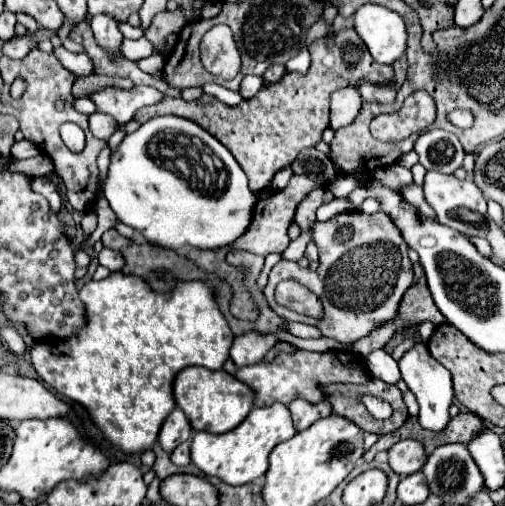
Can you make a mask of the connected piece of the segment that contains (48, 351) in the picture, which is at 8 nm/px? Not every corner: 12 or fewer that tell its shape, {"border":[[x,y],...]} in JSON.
{"border":[[115,272],[87,324],[33,368],[111,444],[141,454],[175,376],[223,368],[233,334],[197,280]]}

